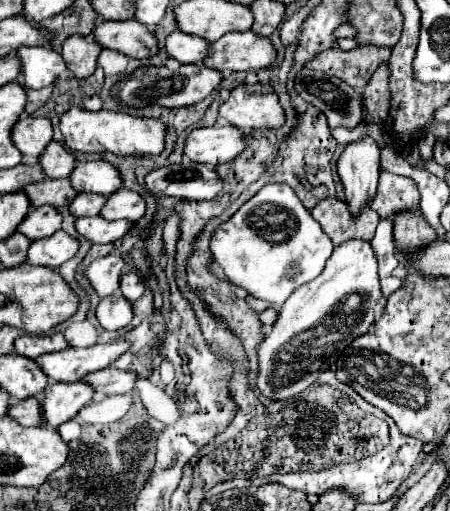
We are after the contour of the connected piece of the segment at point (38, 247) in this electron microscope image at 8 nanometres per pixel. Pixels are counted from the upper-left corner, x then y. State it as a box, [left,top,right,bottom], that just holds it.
[28,231,78,267]

